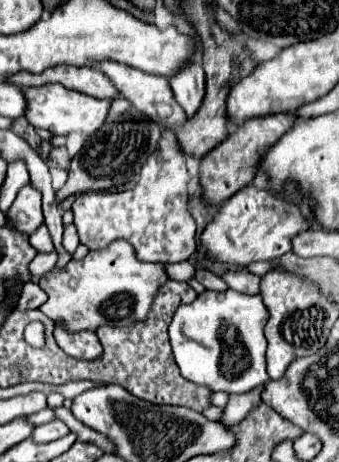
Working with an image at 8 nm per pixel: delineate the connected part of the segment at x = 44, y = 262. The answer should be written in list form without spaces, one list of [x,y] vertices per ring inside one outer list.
[[[56,250],[49,252],[49,254],[37,254],[37,256],[35,256],[35,262],[31,262],[33,280],[37,282],[37,278],[49,272],[49,270],[55,266],[57,260],[58,254]]]

